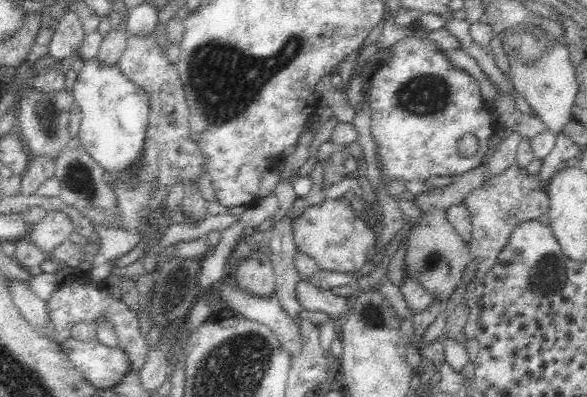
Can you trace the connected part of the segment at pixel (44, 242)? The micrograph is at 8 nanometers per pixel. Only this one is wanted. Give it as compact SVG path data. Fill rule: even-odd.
M48 210L46 217L30 228L32 243L45 253L66 242L68 235L75 230L70 217L61 210Z

